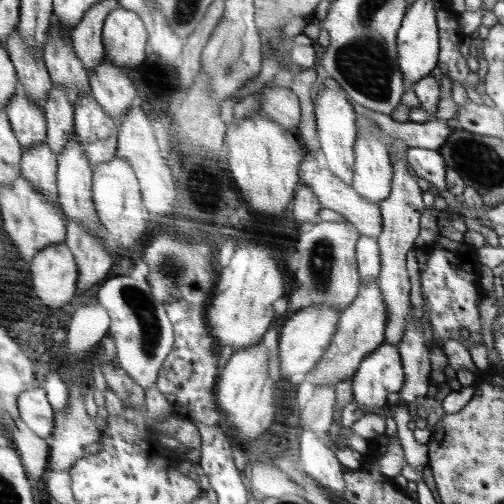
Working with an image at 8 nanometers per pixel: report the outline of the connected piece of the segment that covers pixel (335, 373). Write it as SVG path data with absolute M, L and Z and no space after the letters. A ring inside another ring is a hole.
M375 278L361 284L359 295L352 304L342 310L338 330L332 343L328 346L326 354L316 363L314 372L310 372L311 385L314 388L320 385L336 386L345 379L353 378L363 359L384 342L386 324L388 324L388 304L384 299L379 280Z

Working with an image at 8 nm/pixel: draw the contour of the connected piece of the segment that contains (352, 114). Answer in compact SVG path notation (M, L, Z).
M326 77L325 87L322 90L317 90L315 103L315 117L317 126L317 137L319 138L320 148L324 152L328 163L328 170L335 173L340 180L346 184L350 184L353 179L353 164L355 161L355 152L353 146L357 141L357 113L352 107L352 104L346 97L344 89L334 79Z

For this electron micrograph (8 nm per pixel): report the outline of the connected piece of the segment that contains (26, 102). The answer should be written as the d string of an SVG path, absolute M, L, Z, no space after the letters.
M19 83L17 93L6 109L24 150L47 140L49 122L44 105L32 102L22 83Z

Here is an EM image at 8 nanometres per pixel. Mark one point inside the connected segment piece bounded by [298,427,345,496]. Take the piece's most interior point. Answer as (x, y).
(320, 463)

